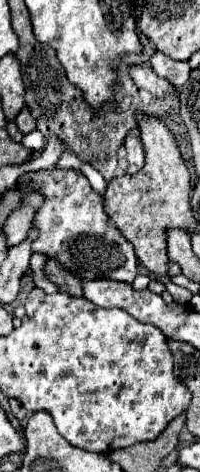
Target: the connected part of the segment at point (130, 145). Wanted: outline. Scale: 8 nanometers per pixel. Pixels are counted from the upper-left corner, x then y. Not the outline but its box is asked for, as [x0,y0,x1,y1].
[124,133,142,169]

